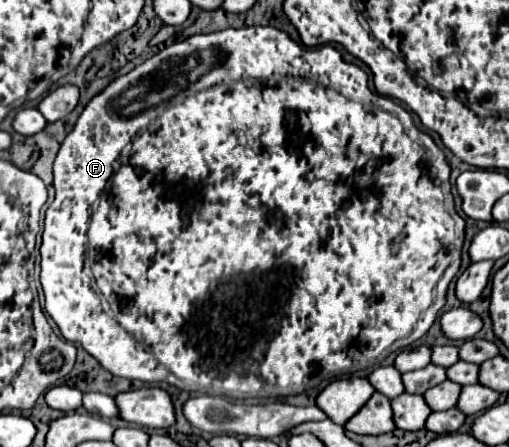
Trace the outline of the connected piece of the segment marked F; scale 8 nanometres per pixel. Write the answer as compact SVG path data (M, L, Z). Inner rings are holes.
M248 26L174 42L126 76L108 84L88 102L54 160L56 196L44 220L40 282L46 296L44 308L60 328L60 334L68 342L80 344L114 376L142 382L168 382L186 392L240 400L282 398L318 388L330 380L374 366L378 356L390 348L396 352L422 338L446 302L448 284L458 274L464 220L454 214L452 200L446 200L452 196L448 182L450 166L442 150L428 134L416 130L410 114L402 106L386 96L374 94L366 82L368 76L356 64L344 62L332 46L308 50L282 30ZM158 70L166 70L166 88L172 88L162 102L148 98L156 90L148 74ZM430 166L442 184L432 176ZM180 186L186 186L184 192L176 190Z

